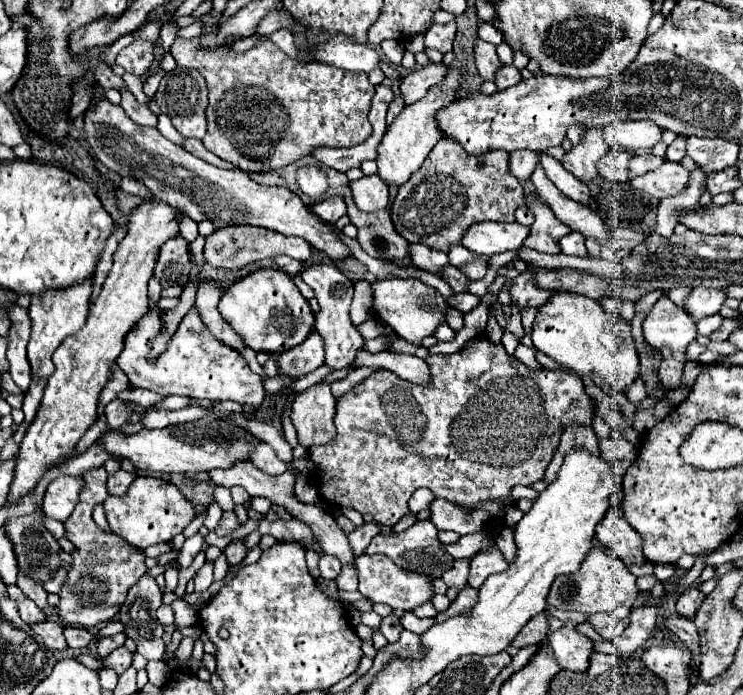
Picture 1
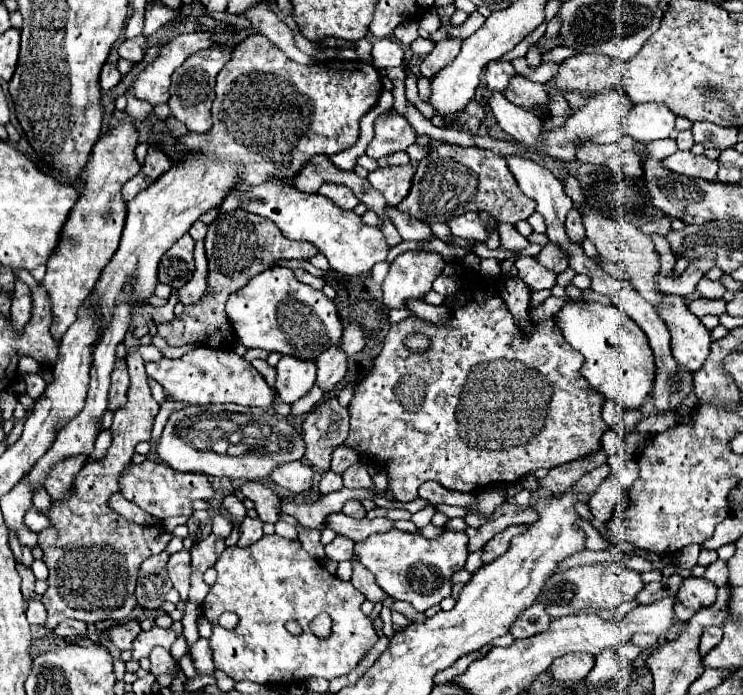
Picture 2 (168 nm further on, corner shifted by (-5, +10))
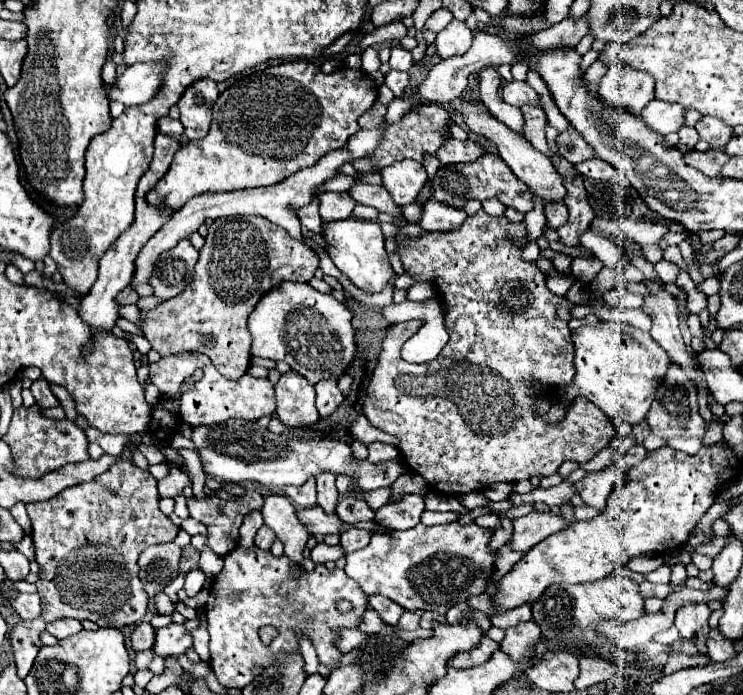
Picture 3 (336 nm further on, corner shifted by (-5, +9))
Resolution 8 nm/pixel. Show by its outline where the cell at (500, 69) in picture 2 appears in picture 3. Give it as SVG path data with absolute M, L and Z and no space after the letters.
M504 82L502 84L502 98L512 104L512 106L522 106L522 104L532 104L532 106L540 106L538 94L526 84L526 82Z

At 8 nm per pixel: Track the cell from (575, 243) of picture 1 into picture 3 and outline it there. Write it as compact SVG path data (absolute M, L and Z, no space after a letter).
M552 202L544 206L544 214L548 220L548 226L558 230L560 226L564 226L568 222L568 208L564 202Z

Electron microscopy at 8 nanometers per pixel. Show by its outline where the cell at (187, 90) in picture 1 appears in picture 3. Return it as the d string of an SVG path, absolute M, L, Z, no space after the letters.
M200 78L192 82L190 88L184 90L178 100L180 122L184 124L184 134L190 140L204 138L210 128L210 108L218 100L218 84L214 80Z

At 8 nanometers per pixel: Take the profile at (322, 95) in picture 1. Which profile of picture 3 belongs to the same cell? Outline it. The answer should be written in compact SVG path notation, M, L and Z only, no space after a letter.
M310 60L282 62L266 70L244 76L228 86L212 106L212 126L202 140L190 140L176 152L170 170L158 180L158 186L146 196L154 208L170 212L180 210L190 198L206 192L234 192L258 186L272 186L288 178L292 172L312 166L322 154L342 148L348 138L360 130L358 118L376 102L378 90L372 76L364 70L342 66L324 74Z

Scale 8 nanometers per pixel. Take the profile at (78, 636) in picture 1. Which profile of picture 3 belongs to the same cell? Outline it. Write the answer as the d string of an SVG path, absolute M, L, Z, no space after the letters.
M62 618L62 620L54 620L46 626L46 630L56 636L56 638L70 638L74 634L78 634L82 630L82 622L74 620L74 618Z

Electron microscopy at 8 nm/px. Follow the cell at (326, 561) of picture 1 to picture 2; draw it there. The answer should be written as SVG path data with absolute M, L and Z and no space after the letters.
M338 535L332 543L324 547L324 551L326 551L326 557L332 561L348 561L354 555L354 541Z

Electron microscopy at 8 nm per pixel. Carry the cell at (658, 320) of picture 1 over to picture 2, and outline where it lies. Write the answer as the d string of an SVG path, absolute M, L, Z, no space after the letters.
M666 295L666 305L662 305L662 313L658 315L666 321L672 335L674 359L690 371L698 371L710 355L712 337L708 329L690 313L684 299L676 295Z

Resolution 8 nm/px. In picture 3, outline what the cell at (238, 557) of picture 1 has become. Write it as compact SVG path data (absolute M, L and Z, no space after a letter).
M262 526L262 528L256 532L254 544L256 544L258 548L262 548L262 550L268 550L268 548L270 548L270 544L274 542L274 538L276 538L276 534L274 534L268 526Z

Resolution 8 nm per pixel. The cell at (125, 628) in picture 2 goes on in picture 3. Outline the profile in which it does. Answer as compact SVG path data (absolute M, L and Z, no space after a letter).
M150 622L138 624L130 636L132 650L148 650L152 642L154 642L154 628L150 626Z

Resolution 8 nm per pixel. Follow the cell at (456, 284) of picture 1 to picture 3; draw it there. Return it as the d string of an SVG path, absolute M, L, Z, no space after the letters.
M348 218L348 220L336 220L320 224L320 236L326 240L326 254L332 258L334 266L348 276L360 290L366 292L380 292L395 276L395 272L389 262L385 248L385 238L380 225L362 218Z

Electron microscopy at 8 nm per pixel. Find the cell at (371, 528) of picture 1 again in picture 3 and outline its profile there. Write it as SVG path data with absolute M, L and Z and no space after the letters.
M406 494L400 502L378 508L374 520L392 530L408 530L420 522L422 510L424 510L424 498L418 494Z

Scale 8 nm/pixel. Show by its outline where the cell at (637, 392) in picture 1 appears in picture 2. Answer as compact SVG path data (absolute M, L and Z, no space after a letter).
M628 411L624 413L624 419L622 419L622 425L620 427L614 427L618 433L624 433L624 431L634 431L636 423L640 421L640 411Z

